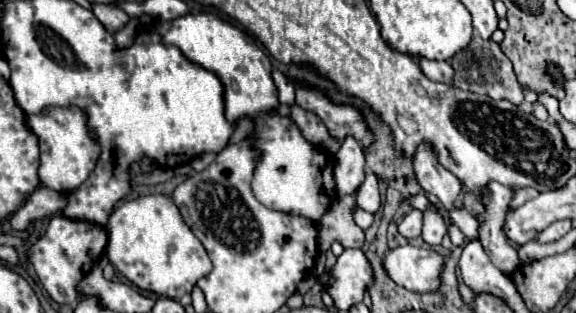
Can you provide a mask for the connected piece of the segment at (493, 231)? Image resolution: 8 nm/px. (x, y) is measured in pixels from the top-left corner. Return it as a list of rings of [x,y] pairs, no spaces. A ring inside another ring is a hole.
[[[488,182],[488,186],[480,190],[480,196],[484,198],[484,212],[476,214],[478,238],[486,254],[490,256],[492,264],[500,268],[504,274],[512,274],[520,266],[520,258],[518,252],[508,244],[502,226],[508,206],[516,196],[516,190],[500,182]]]

